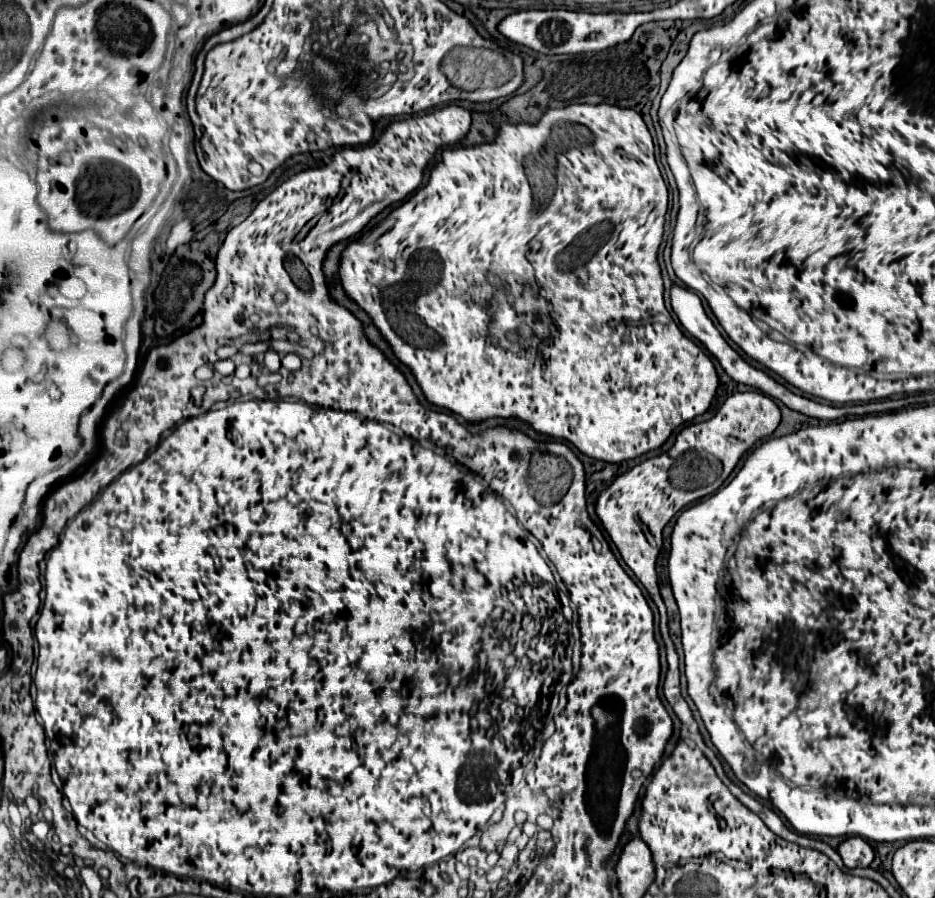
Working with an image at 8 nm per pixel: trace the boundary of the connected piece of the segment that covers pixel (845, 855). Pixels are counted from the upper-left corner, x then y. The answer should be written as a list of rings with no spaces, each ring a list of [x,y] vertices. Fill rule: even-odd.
[[[852,836],[846,838],[840,846],[838,846],[838,854],[842,856],[846,868],[866,868],[872,864],[874,860],[874,850],[870,848],[870,844],[860,838],[860,836]]]

